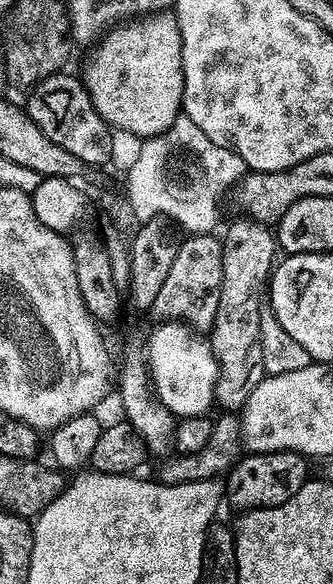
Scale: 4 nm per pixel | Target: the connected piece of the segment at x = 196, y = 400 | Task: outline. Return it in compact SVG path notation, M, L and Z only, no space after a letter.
M161 321L149 332L149 365L152 373L152 387L156 397L170 410L173 416L184 417L187 415L203 415L215 403L213 390L217 384L217 362L213 356L208 342L198 332L186 327L182 323Z

